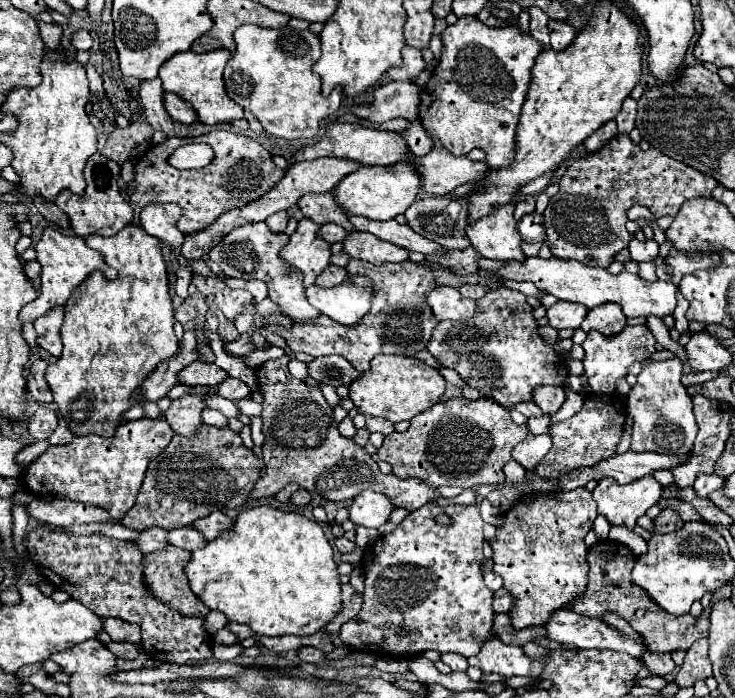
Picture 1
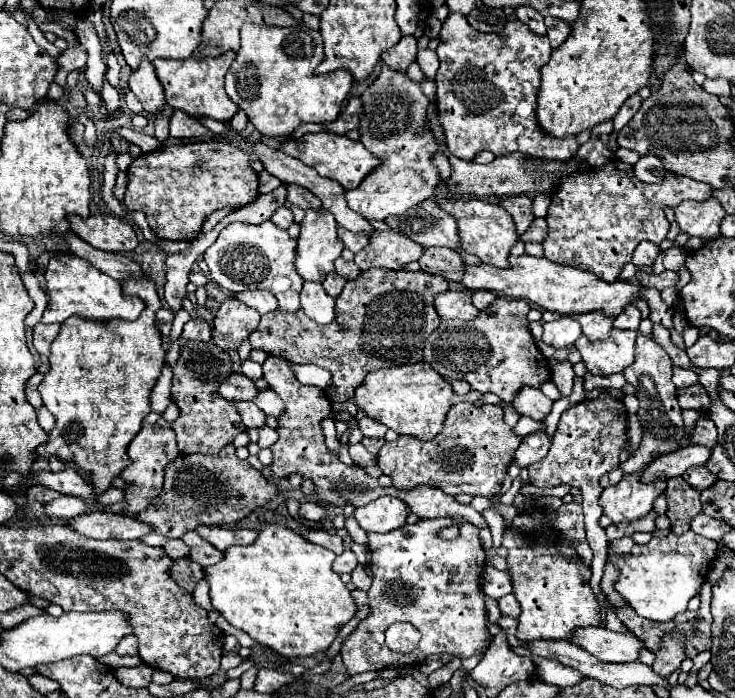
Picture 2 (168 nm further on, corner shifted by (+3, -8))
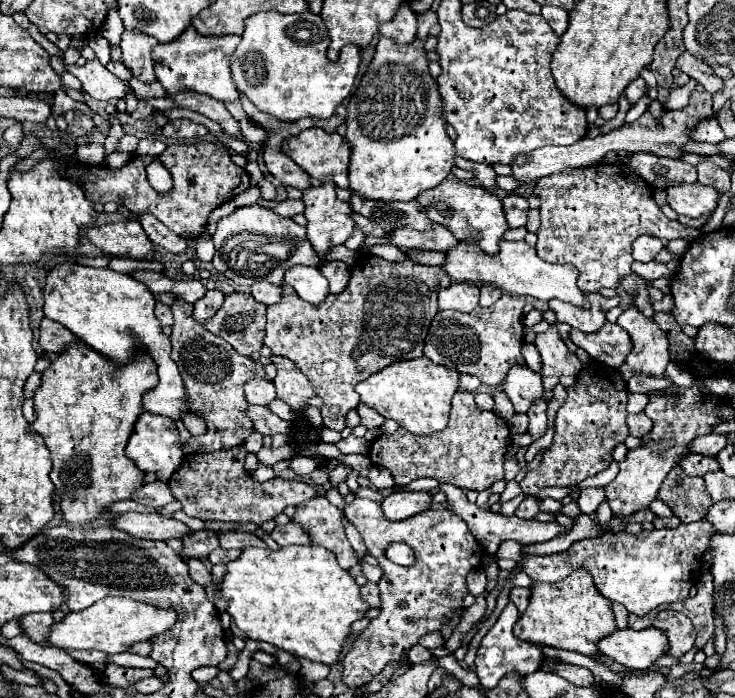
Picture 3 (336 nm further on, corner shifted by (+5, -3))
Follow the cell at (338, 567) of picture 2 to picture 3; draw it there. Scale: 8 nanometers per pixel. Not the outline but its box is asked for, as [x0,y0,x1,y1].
[292,496,358,570]

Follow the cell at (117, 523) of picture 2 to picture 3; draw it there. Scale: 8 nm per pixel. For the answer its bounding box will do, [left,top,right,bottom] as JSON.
[114,512,192,540]

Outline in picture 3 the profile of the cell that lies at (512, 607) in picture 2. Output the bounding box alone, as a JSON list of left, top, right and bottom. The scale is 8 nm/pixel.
[510,588,530,612]

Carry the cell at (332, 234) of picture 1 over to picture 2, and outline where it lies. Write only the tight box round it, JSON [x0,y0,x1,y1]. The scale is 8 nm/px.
[338,227,368,253]

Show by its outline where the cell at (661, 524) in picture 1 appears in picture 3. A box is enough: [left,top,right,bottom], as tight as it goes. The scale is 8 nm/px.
[658,466,714,524]

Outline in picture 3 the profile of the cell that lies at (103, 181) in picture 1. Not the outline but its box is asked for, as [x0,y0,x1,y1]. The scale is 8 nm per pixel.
[86,220,154,260]

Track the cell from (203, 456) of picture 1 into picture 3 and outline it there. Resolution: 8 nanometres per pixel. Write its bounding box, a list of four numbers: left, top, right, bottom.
[170,446,318,526]

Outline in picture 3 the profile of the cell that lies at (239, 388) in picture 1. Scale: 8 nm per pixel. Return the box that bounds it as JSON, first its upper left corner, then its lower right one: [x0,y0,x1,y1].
[248,406,292,436]

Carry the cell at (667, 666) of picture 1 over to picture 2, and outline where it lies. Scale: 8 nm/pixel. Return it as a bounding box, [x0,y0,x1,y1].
[652,631,686,677]

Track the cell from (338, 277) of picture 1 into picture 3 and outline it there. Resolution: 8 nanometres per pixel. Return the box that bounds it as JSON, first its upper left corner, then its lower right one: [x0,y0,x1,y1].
[320,262,350,294]

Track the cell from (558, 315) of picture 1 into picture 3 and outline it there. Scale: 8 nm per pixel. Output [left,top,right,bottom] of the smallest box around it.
[534,326,582,378]

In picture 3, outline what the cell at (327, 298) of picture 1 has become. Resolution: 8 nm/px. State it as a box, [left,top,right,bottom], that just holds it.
[284,266,328,306]

